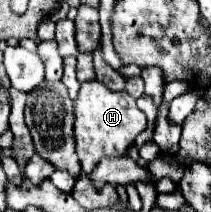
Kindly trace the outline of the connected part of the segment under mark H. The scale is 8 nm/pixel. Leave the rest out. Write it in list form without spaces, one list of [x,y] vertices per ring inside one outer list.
[[[84,82],[78,98],[74,100],[74,136],[76,136],[76,154],[82,164],[82,172],[88,174],[100,158],[104,156],[124,156],[128,148],[134,144],[134,138],[147,127],[144,112],[138,110],[136,100],[128,92],[112,92],[100,82]]]

